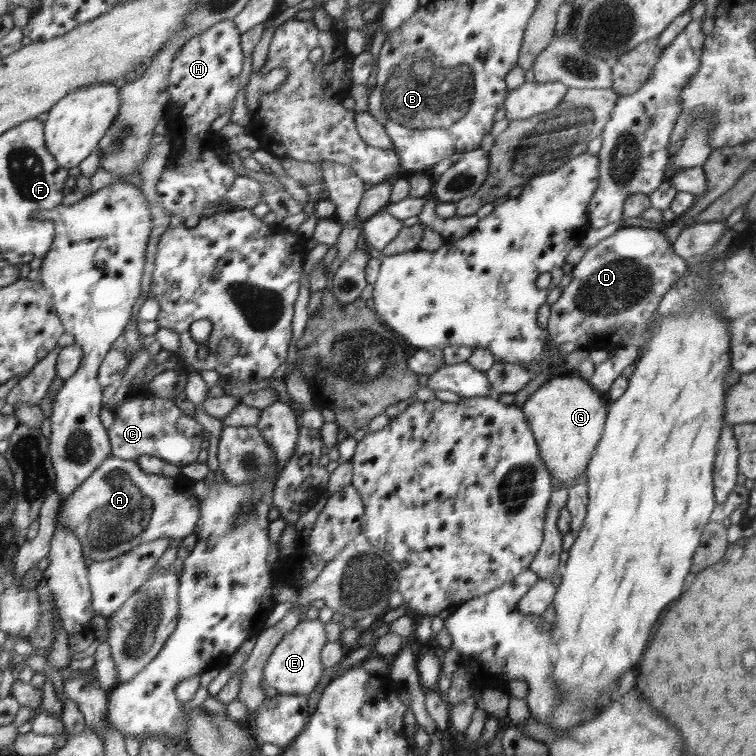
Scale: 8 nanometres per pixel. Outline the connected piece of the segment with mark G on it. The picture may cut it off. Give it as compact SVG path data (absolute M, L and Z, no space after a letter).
M563 374L542 384L530 394L522 409L534 431L539 456L551 471L552 479L558 479L569 489L574 478L586 472L599 447L606 420L606 406L602 398L581 377Z

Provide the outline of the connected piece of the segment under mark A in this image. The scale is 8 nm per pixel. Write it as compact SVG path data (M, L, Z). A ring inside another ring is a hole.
M111 455L100 465L74 493L58 506L55 525L73 530L82 543L84 556L89 562L106 560L126 554L145 542L159 538L185 538L195 532L202 501L195 493L195 481L180 475L174 477L150 474L136 461L120 459Z

